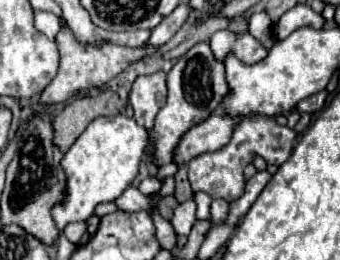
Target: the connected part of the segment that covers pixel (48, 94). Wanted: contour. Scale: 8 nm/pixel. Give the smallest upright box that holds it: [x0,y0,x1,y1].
[40,26,156,106]

